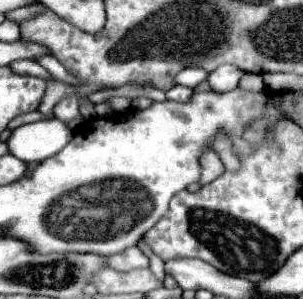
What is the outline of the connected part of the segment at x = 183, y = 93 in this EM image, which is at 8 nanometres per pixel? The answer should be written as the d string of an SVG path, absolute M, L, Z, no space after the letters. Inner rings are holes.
M177 85L166 92L168 100L187 102L193 95L194 90L189 87Z

